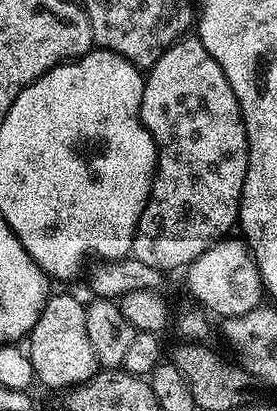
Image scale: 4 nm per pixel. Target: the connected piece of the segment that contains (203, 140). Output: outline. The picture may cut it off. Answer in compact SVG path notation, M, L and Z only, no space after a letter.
M184 35L180 37L163 53L158 59L158 63L154 63L152 68L147 70L144 78L144 90L142 91L140 118L146 127L146 131L150 131L150 135L156 144L156 176L152 179L152 190L148 196L146 207L138 219L138 227L132 240L131 256L137 257L139 261L147 263L149 267L155 269L183 270L194 259L198 259L198 255L202 255L202 251L206 251L217 241L227 238L231 234L228 232L237 228L240 216L240 196L242 195L242 187L246 179L246 167L248 166L248 136L238 107L238 99L234 99L234 91L230 87L222 67L218 67L218 63L214 63L214 55L210 55L210 51L206 51L206 47L202 47L199 36Z

